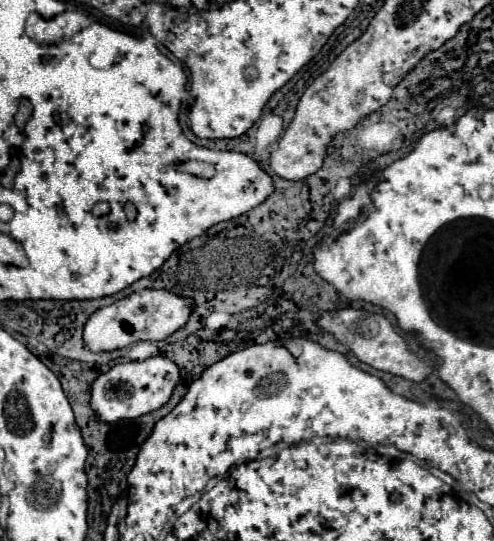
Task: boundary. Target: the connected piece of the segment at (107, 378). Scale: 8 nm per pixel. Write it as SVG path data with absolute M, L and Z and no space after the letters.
M161 355L145 361L119 363L111 367L107 373L99 375L99 379L93 383L91 407L97 413L99 421L105 421L105 423L113 423L121 419L137 419L145 413L161 409L169 401L179 381L181 381L179 365Z

